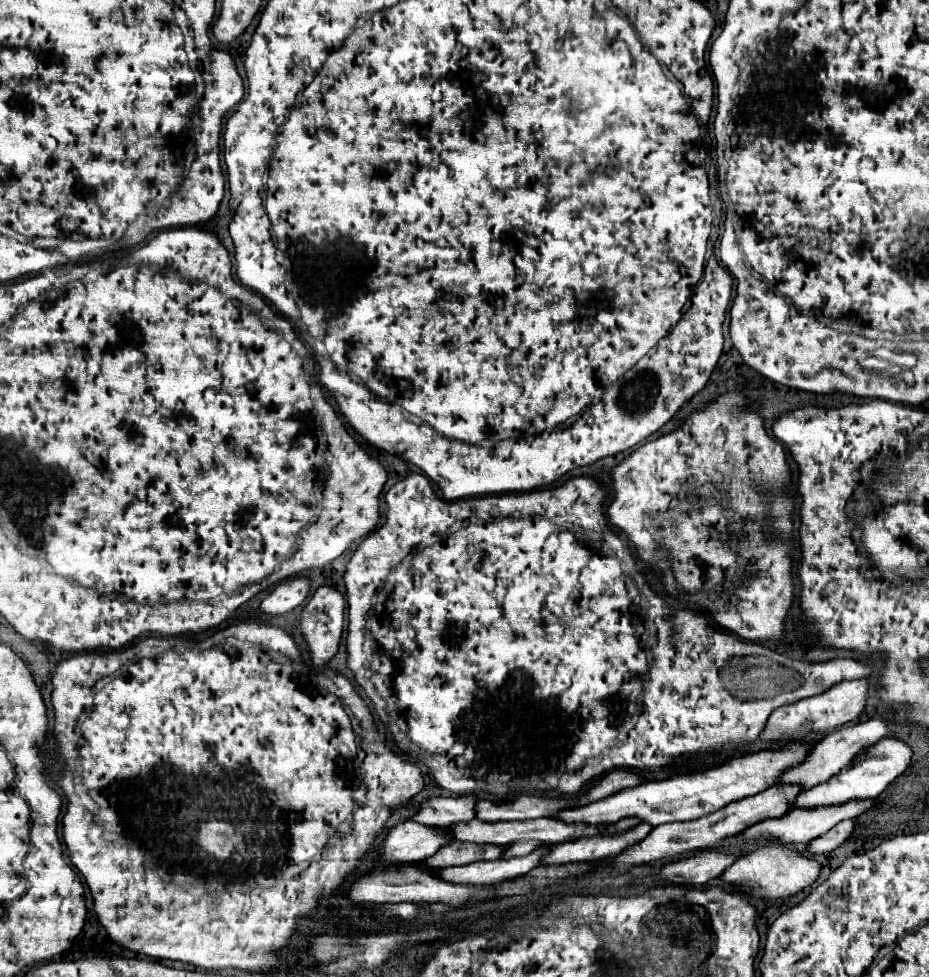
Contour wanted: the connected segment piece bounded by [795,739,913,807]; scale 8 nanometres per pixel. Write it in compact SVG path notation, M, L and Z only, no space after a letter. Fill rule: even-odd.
M881 739L875 743L865 755L857 757L853 765L841 769L839 775L831 777L825 783L819 783L811 787L809 791L801 793L801 797L795 799L795 807L817 807L817 805L841 805L851 799L867 799L867 797L879 797L879 793L885 791L887 785L891 785L899 775L907 771L907 767L913 761L913 749L901 741L901 739Z

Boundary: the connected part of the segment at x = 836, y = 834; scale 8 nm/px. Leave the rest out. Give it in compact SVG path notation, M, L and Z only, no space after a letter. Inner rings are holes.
M855 819L837 823L831 831L827 831L825 835L821 835L809 843L809 853L825 853L825 851L837 849L839 845L843 845L851 837L853 825L855 825Z

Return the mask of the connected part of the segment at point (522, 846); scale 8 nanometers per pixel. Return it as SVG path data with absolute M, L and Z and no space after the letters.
M515 841L515 843L511 843L509 845L509 849L505 851L505 859L509 859L509 857L521 857L521 855L527 855L527 853L531 853L533 849L537 849L539 845L543 845L541 841Z

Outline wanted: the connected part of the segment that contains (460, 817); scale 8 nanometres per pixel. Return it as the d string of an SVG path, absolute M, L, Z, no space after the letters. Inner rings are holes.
M475 795L463 797L435 797L421 805L419 813L413 815L413 821L429 827L449 827L457 821L471 821L475 817Z

